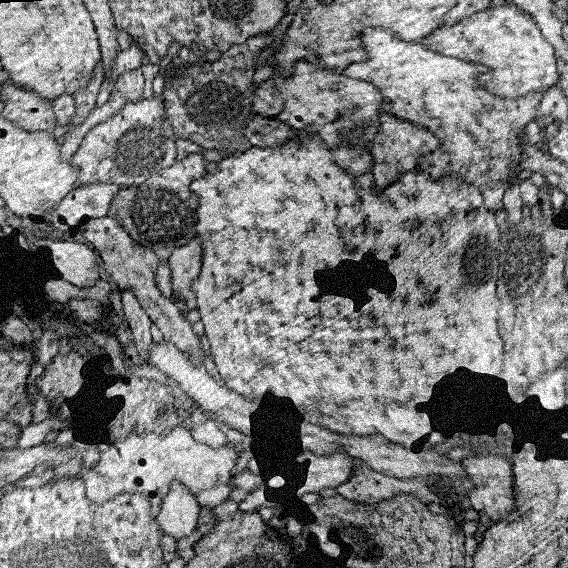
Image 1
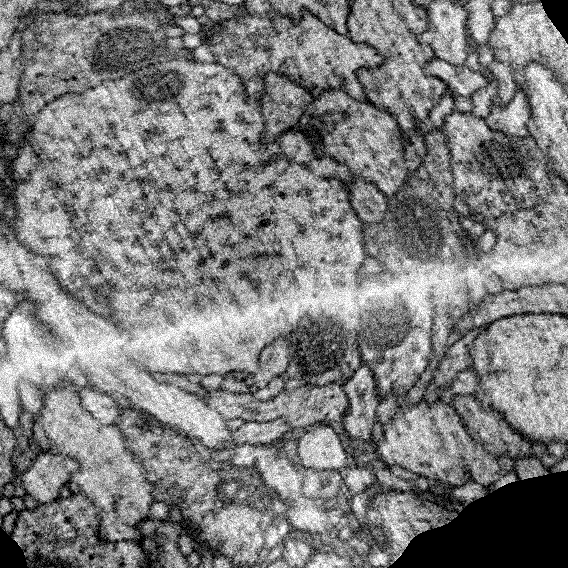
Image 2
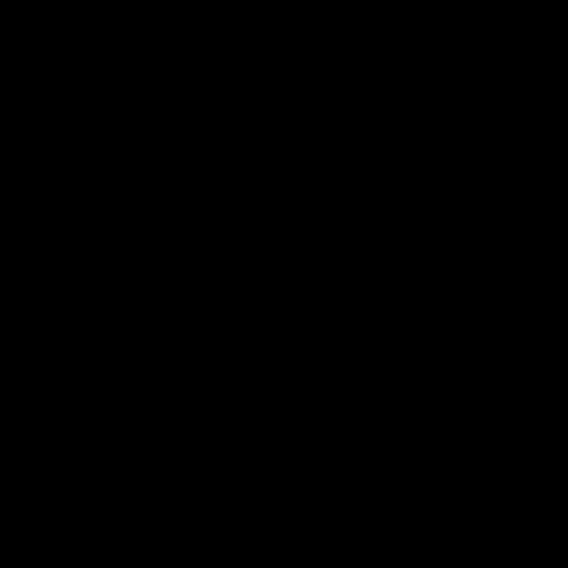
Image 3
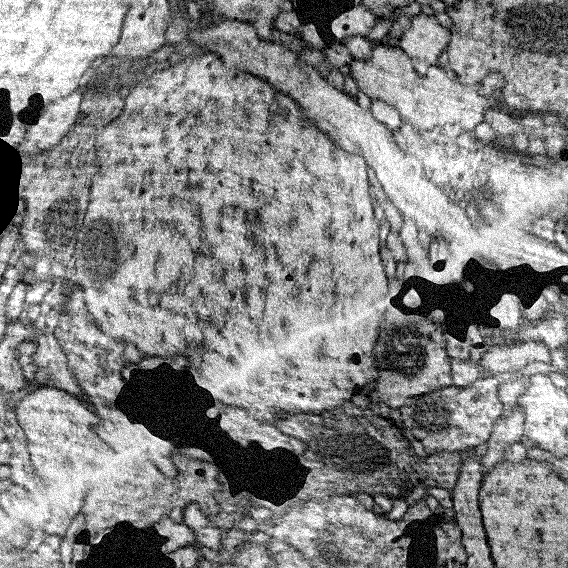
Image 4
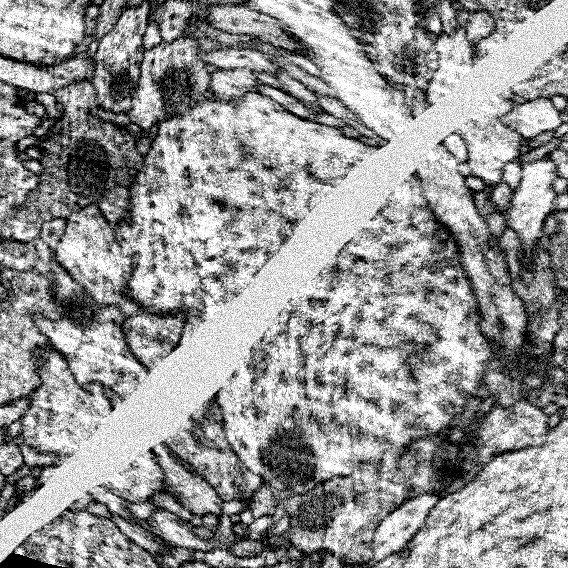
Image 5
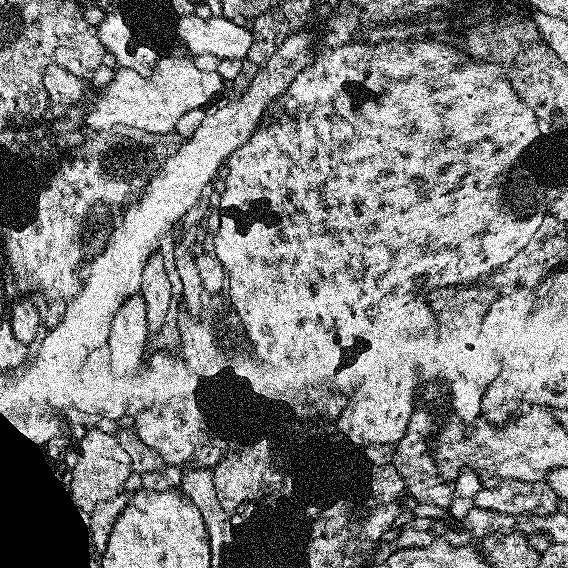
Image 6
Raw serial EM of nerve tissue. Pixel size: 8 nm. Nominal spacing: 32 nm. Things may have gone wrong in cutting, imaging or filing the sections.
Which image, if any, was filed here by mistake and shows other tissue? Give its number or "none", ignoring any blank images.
none

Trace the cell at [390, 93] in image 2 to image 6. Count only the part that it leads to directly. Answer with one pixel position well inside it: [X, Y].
[537, 441]

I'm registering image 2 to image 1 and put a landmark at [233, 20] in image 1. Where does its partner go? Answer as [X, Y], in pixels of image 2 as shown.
[473, 164]

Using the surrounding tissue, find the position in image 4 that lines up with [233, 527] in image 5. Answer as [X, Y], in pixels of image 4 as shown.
[32, 323]

